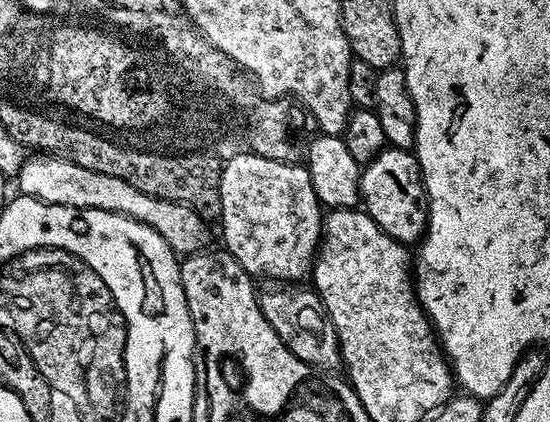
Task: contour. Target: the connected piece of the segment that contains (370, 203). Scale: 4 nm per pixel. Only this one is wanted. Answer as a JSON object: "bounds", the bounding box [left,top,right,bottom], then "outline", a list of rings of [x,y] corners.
{"bounds":[360,147,428,246],"outline":[[[391,147],[381,150],[371,162],[363,166],[360,196],[363,208],[374,219],[374,223],[378,223],[382,232],[401,245],[415,246],[428,230],[428,196],[415,152]]]}

